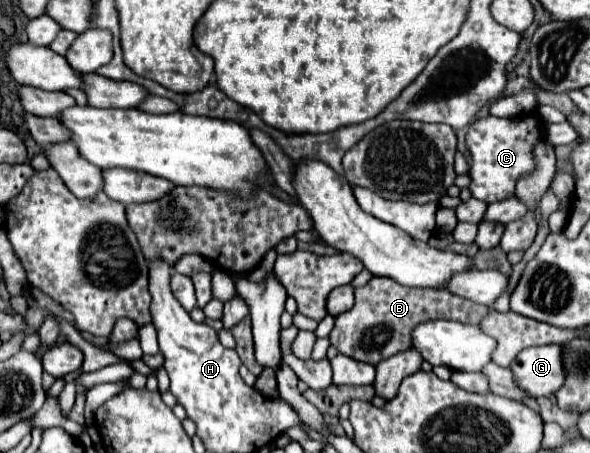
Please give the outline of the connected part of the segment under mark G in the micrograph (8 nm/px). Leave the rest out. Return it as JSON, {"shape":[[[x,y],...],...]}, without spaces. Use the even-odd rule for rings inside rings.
{"shape":[[[543,345],[521,351],[511,365],[513,373],[517,373],[517,383],[535,399],[559,391],[565,383],[563,351],[565,345]]]}

